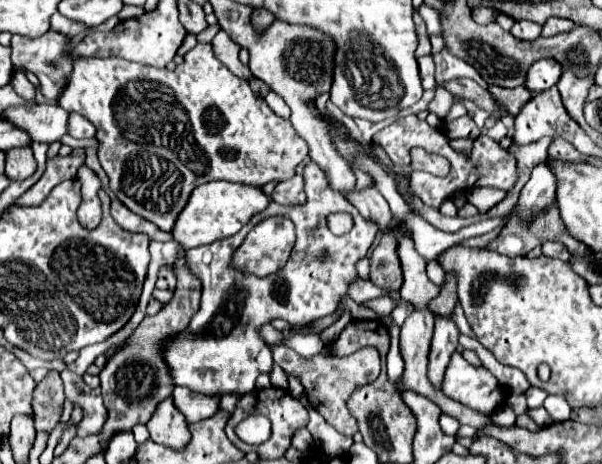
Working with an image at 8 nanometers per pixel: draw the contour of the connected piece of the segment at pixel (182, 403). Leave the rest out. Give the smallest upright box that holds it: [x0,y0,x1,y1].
[172,387,220,423]

